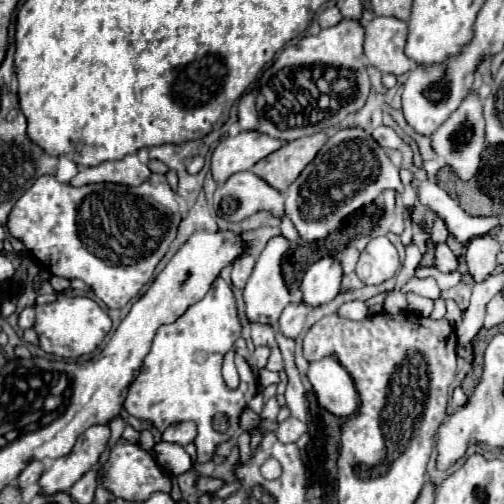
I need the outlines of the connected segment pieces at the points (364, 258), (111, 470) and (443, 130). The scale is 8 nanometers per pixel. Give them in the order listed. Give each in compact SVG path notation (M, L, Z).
M386 236L370 238L356 264L356 274L364 284L382 284L396 276L400 268L398 252Z
M122 438L110 450L108 460L102 464L102 484L108 492L112 492L116 498L122 498L126 502L146 502L154 492L172 490L170 476L158 466L154 454L140 448L138 444L122 440Z
M472 92L460 108L432 134L432 148L438 156L446 160L448 166L454 168L454 172L462 180L470 180L480 166L480 154L484 150L484 116L482 116L482 102Z

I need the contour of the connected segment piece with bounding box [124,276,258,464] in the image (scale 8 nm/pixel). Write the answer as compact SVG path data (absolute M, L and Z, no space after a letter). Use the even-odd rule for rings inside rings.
M218 276L210 286L210 292L200 302L192 304L176 322L158 328L152 350L146 356L140 374L128 388L128 396L124 400L128 414L140 420L150 420L158 430L164 430L174 422L194 420L198 424L198 436L194 440L198 448L196 462L208 462L214 456L216 446L234 436L234 432L238 430L238 416L258 392L256 376L242 356L236 356L240 374L238 390L228 390L220 374L222 358L234 346L240 334L242 324L238 318L234 292L224 282L224 278ZM220 412L228 418L228 430L224 434L216 432L216 428L212 426L214 416Z

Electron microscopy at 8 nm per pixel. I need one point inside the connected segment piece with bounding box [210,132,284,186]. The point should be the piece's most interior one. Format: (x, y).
(240, 153)

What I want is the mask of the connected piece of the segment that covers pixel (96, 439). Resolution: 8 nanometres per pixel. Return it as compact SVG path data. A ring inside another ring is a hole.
M92 426L82 436L78 436L76 446L72 452L64 458L56 458L46 472L42 474L42 480L38 480L40 494L50 496L54 492L68 492L74 482L78 482L92 466L98 464L100 454L104 452L110 438L108 426Z

